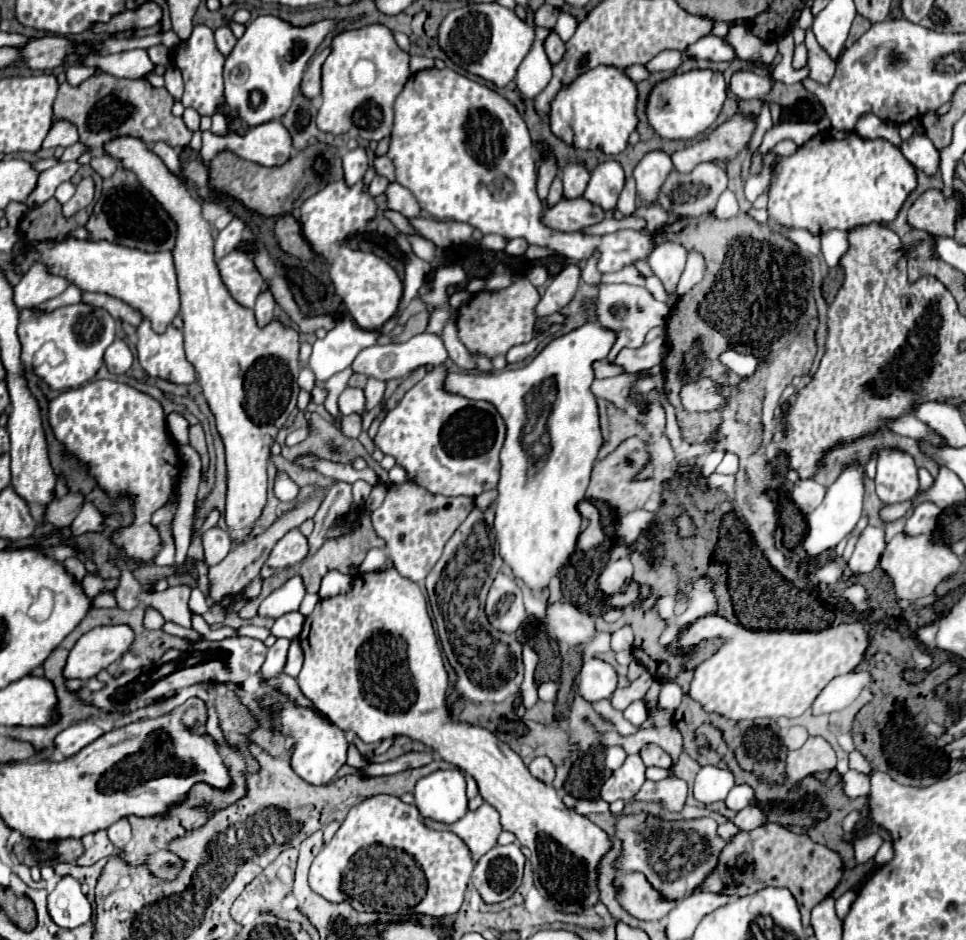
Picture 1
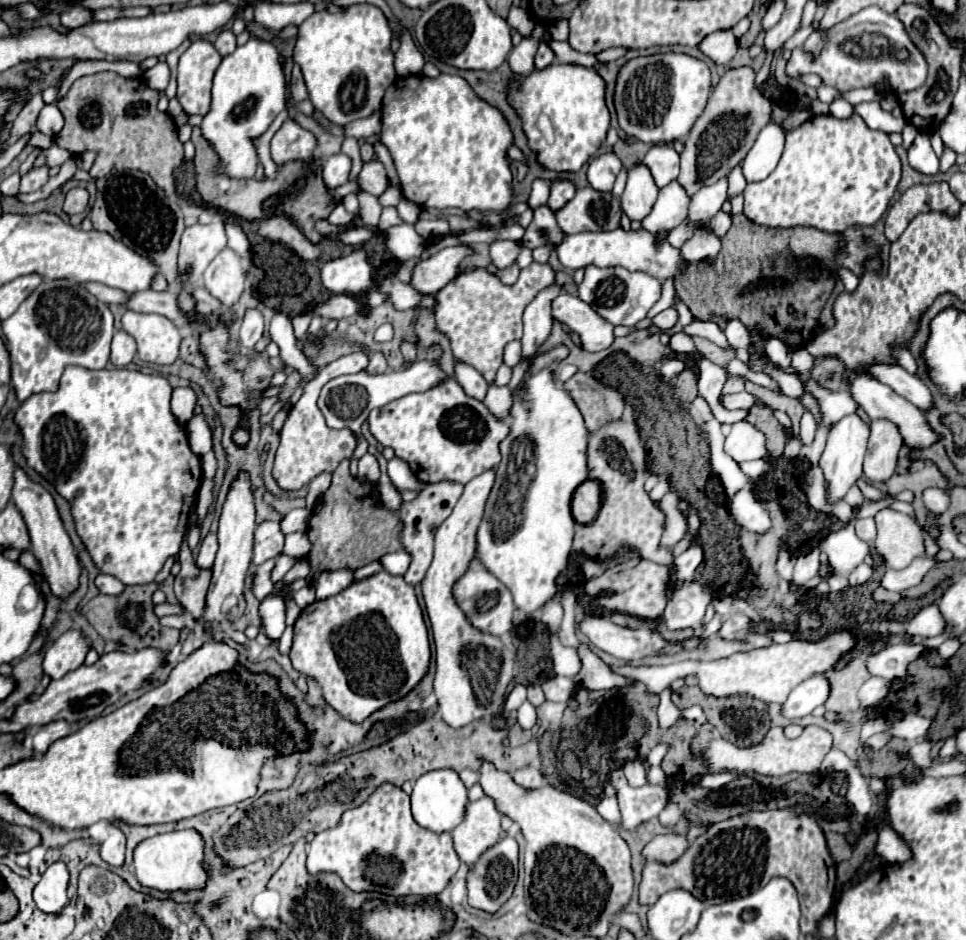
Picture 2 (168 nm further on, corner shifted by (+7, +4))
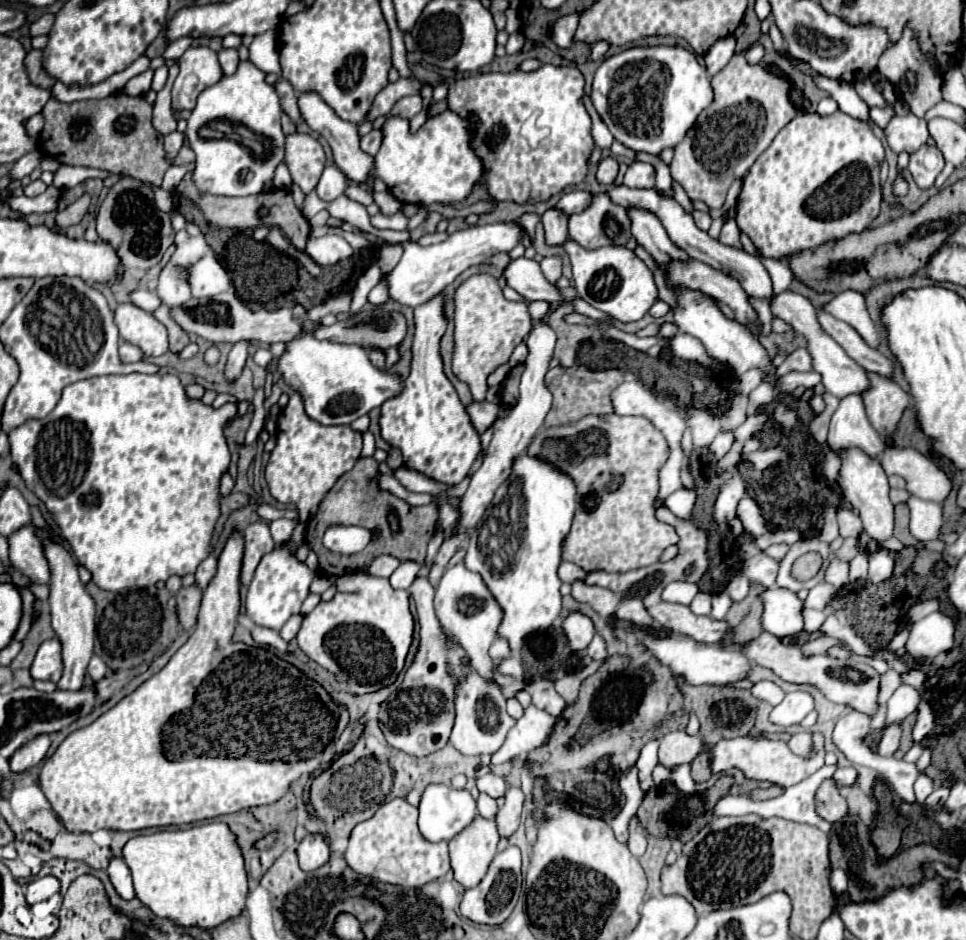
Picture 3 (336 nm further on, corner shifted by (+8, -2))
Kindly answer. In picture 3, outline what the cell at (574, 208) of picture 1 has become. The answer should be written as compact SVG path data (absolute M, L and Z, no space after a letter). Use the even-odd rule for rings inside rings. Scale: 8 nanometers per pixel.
M596 193L584 211L570 215L568 237L584 249L626 245L632 237L630 219L626 209L614 203L608 193Z

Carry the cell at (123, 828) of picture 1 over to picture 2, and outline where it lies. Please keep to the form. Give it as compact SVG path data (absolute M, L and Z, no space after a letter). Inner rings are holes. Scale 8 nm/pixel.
M109 825L109 837L101 843L101 859L113 867L125 863L125 835L115 825Z

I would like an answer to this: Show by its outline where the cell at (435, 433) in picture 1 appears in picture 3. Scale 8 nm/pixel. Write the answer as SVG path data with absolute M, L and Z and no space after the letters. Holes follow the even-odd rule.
M442 295L414 309L414 323L416 335L412 345L412 371L404 381L404 391L382 405L378 421L380 435L390 447L398 447L402 451L404 467L444 485L458 485L468 477L474 461L484 449L470 415L456 395L456 389L444 375L440 357L440 339L446 331Z

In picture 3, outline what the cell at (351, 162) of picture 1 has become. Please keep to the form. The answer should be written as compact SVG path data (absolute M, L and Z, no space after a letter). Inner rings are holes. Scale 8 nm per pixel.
M328 165L320 177L316 193L322 201L332 201L346 191L346 177L336 165Z

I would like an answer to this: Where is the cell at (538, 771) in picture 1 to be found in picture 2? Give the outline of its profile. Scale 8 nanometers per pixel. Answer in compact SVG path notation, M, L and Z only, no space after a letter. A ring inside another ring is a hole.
M529 765L529 767L517 769L513 773L513 781L519 783L523 789L529 789L529 791L531 789L539 789L539 787L545 785L545 779L543 779L543 775L541 775L537 765Z

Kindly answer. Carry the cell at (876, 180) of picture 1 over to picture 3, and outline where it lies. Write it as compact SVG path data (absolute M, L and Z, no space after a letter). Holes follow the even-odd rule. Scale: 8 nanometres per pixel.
M842 111L828 117L820 117L818 113L796 115L750 167L736 205L736 223L766 257L774 259L786 259L792 253L818 247L824 241L862 233L880 215L880 163L884 159L884 145L868 123L852 119Z

